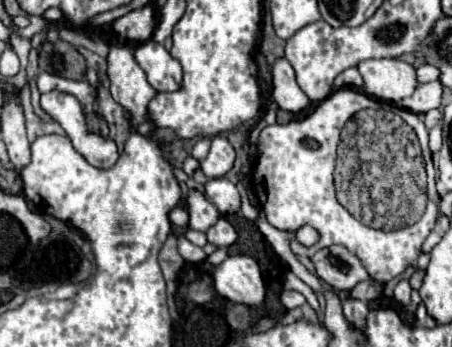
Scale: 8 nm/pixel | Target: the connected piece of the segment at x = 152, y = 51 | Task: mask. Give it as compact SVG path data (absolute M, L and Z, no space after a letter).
M154 40L142 42L134 46L134 56L140 68L146 72L148 82L158 92L174 92L182 86L182 66L176 62L176 58L170 56L170 52L156 44Z

